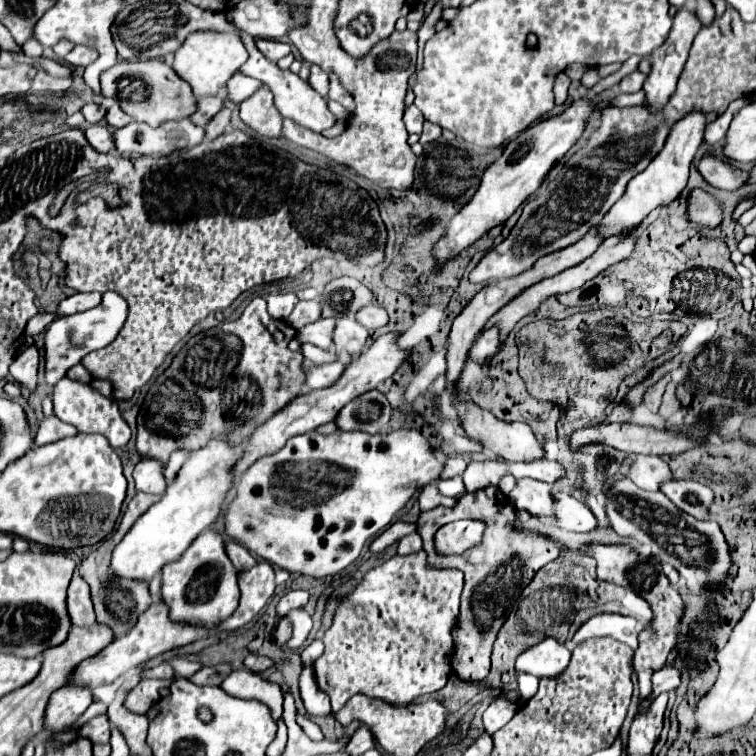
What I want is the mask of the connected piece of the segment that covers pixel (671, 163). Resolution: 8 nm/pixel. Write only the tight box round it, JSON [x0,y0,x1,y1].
[599,110,707,238]

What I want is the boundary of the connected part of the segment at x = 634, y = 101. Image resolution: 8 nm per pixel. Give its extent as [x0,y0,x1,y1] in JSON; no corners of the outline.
[613,92,645,108]

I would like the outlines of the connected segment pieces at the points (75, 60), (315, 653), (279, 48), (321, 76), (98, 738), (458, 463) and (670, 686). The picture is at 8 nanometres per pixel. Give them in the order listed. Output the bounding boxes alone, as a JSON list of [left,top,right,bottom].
[[65,46,97,66],[300,640,323,666],[257,38,291,60],[309,66,329,98],[79,714,111,744],[441,458,467,480],[653,662,681,696]]

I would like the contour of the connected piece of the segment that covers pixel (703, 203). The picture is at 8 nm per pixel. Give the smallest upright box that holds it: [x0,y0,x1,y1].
[687,188,723,228]

